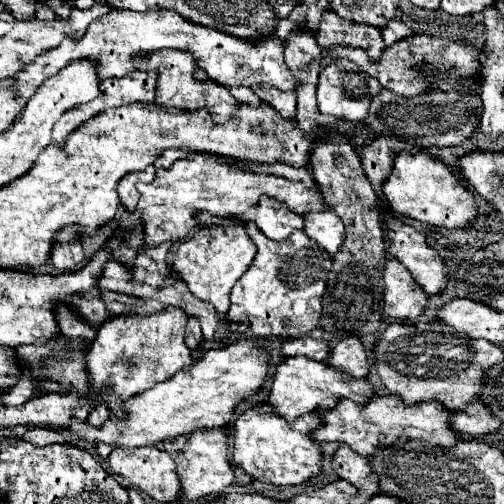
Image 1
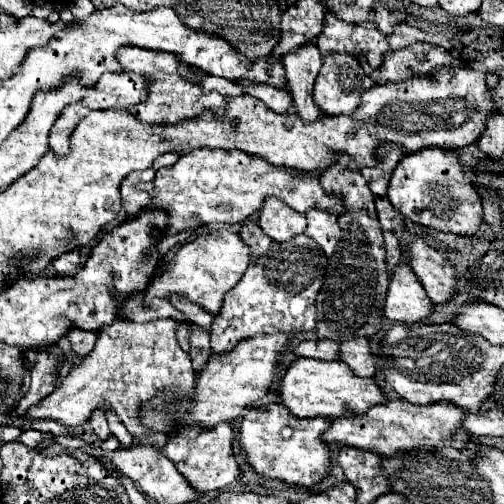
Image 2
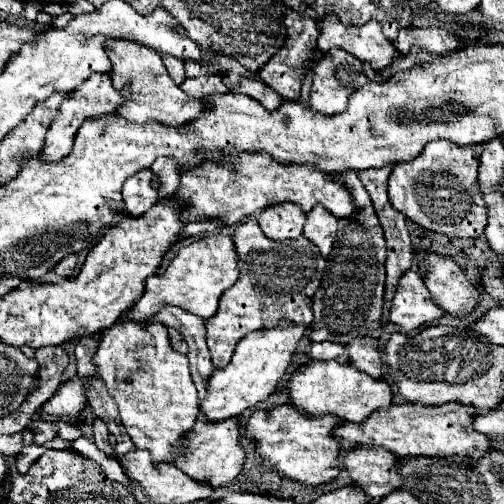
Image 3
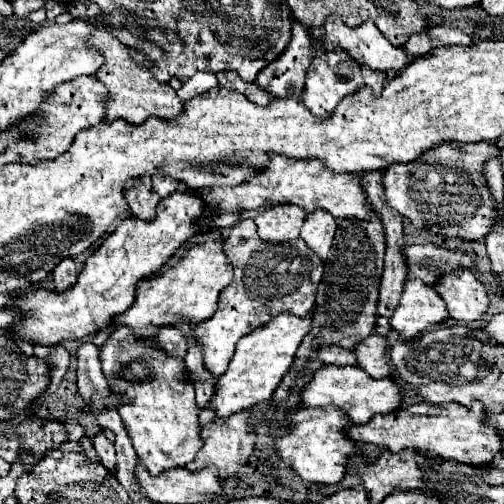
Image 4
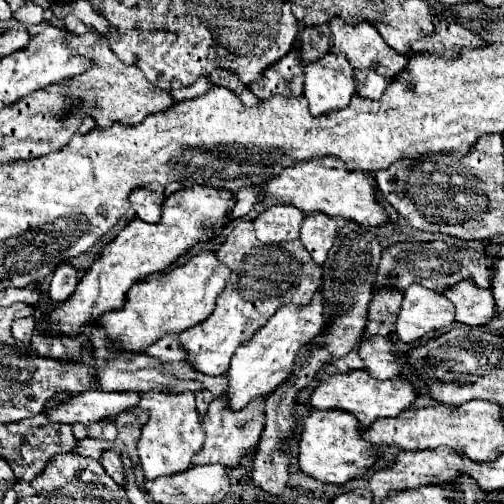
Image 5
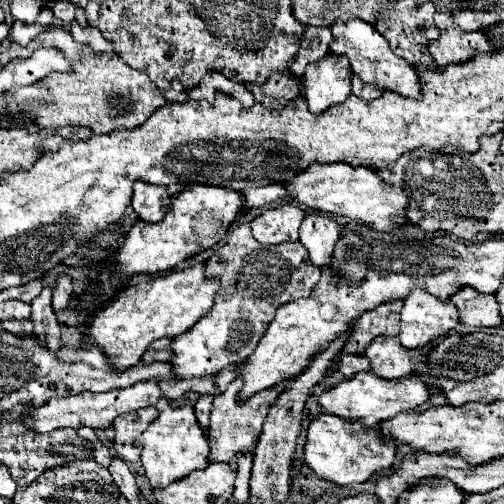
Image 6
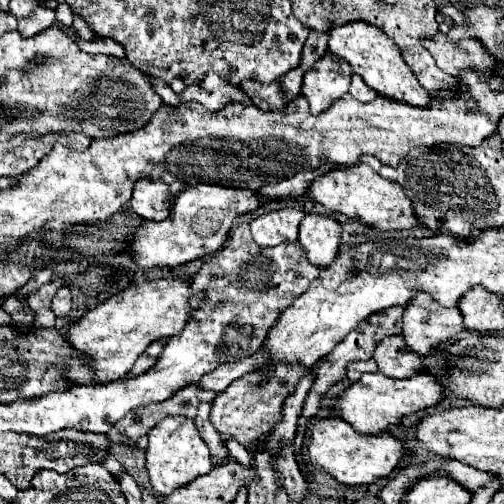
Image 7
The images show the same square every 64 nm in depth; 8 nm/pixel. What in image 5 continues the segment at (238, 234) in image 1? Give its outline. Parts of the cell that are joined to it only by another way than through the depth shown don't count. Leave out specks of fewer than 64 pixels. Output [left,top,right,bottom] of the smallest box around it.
[100,252,228,354]

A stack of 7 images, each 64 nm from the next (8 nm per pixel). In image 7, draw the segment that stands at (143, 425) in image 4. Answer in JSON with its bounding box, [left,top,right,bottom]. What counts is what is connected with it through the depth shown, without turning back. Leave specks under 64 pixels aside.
[146,416,212,496]

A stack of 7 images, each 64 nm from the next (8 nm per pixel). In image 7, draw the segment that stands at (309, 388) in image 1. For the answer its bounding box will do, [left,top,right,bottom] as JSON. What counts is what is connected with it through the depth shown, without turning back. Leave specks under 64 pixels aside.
[334,372,444,434]

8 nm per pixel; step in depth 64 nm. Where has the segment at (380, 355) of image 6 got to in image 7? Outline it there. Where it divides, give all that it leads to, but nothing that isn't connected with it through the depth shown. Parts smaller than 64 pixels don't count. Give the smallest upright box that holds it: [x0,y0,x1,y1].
[372,336,424,378]

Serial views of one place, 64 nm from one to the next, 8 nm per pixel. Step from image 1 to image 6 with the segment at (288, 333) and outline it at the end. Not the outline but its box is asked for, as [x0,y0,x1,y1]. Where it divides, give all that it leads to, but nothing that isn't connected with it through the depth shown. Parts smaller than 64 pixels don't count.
[170,224,320,380]

